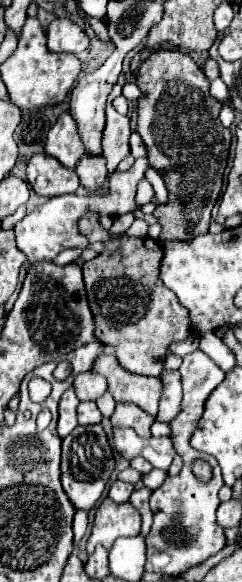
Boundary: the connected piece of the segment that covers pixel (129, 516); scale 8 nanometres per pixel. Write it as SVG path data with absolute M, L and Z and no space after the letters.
M105 498L95 512L95 524L87 540L87 552L93 554L97 544L109 550L117 538L137 536L139 530L141 514L129 502L115 504L109 498Z

